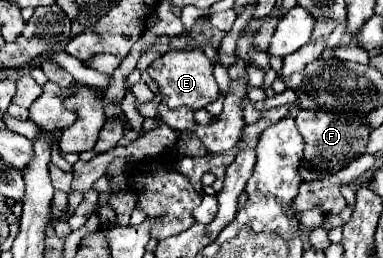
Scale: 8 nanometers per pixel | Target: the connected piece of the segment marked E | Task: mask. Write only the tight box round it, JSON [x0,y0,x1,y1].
[148,49,220,111]

